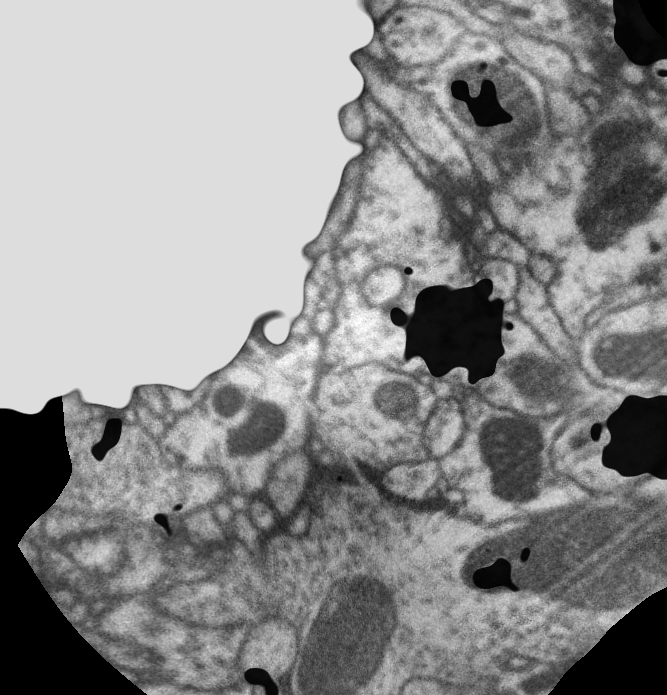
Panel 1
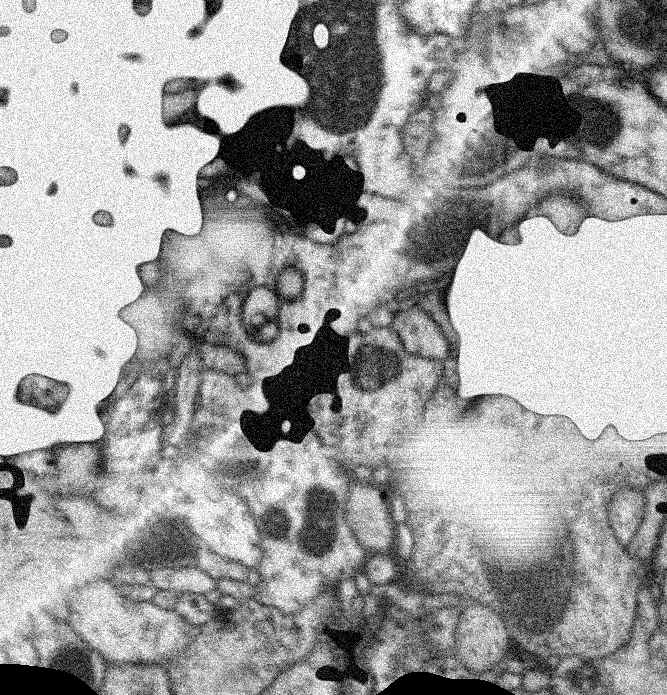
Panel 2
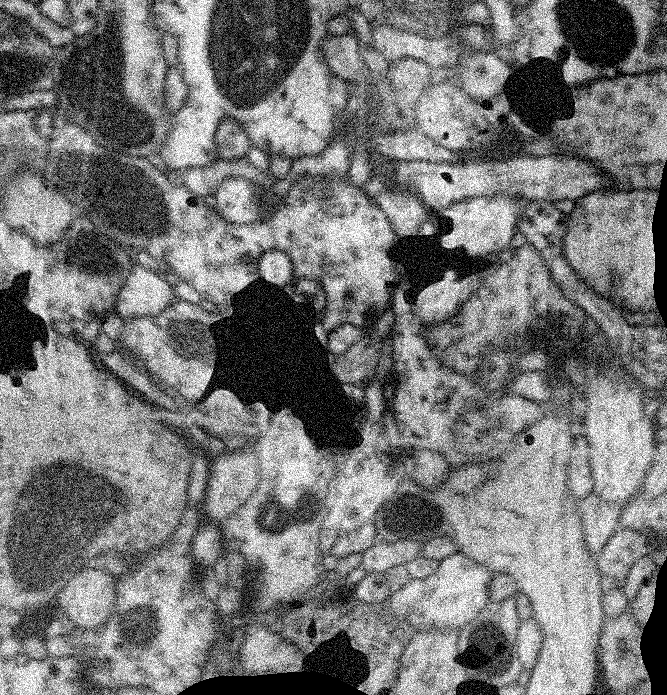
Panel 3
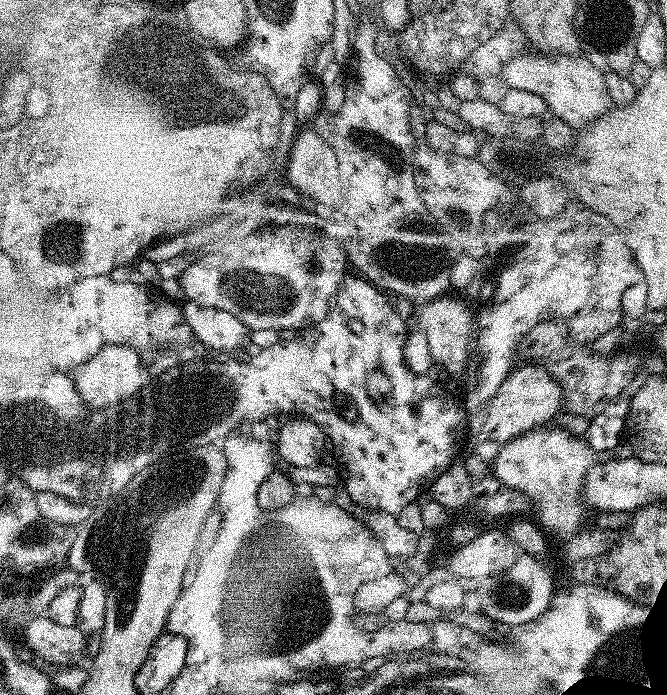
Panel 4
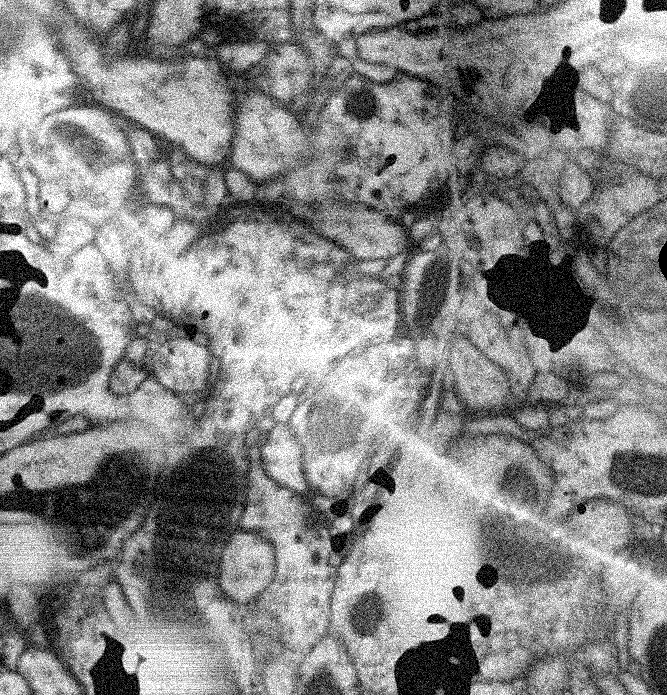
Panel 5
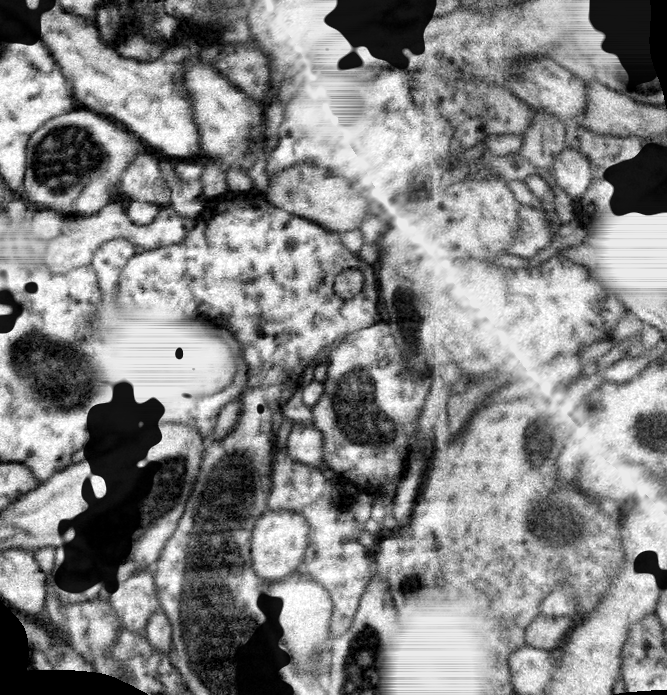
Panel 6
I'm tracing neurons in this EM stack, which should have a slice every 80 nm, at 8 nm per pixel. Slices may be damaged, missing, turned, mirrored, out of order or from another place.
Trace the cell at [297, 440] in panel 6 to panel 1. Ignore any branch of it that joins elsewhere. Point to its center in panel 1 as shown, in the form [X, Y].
[446, 428]

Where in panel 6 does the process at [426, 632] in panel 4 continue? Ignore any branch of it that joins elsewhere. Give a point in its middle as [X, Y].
[42, 381]

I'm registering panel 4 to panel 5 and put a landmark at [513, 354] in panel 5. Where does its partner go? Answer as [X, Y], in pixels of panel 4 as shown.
[352, 148]

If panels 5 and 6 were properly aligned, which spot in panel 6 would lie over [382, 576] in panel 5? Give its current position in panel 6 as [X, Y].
[425, 552]

